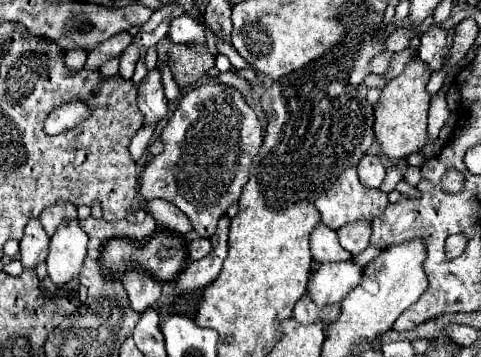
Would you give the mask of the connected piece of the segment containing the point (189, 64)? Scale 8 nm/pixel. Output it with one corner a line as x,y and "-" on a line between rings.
170,45
168,67
180,87
186,87
200,79
208,69
214,67
216,57
208,51
208,45

